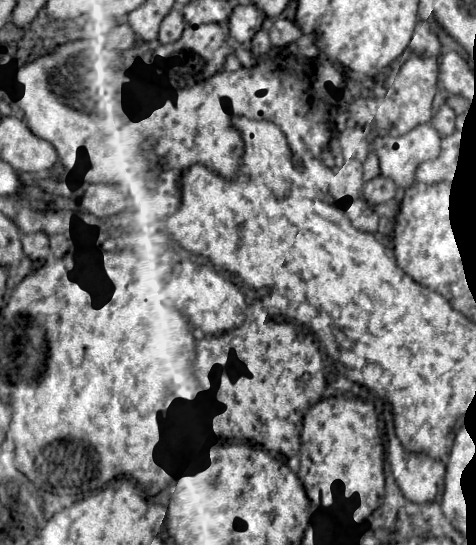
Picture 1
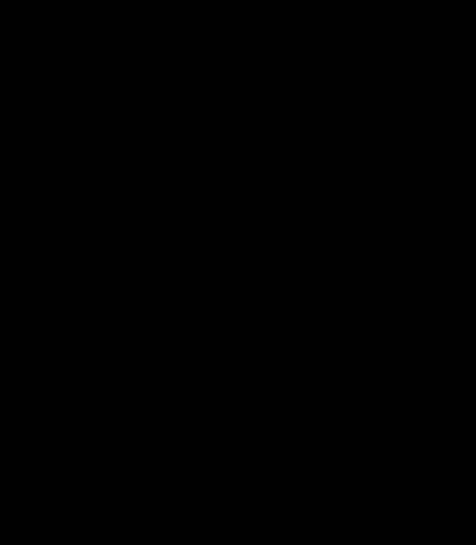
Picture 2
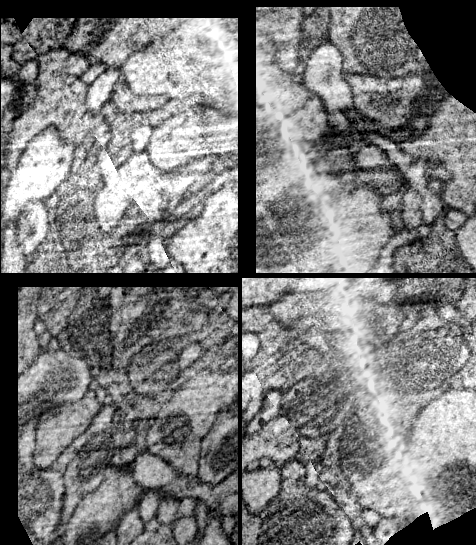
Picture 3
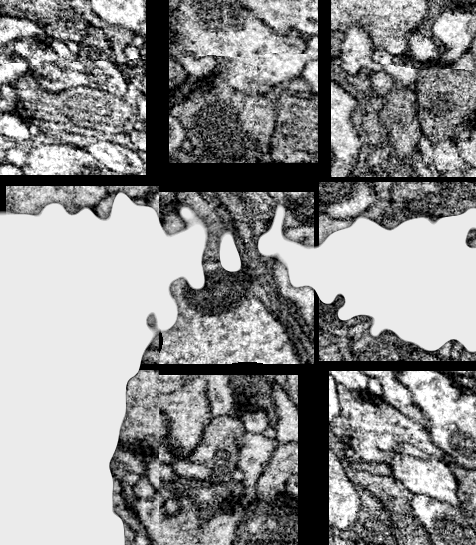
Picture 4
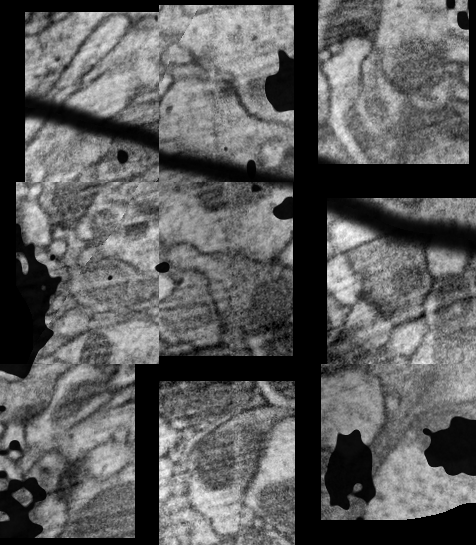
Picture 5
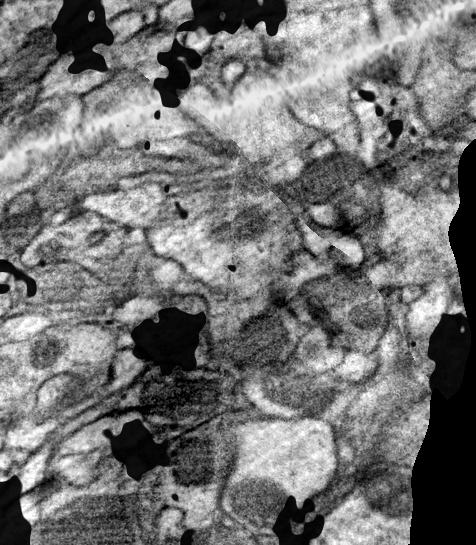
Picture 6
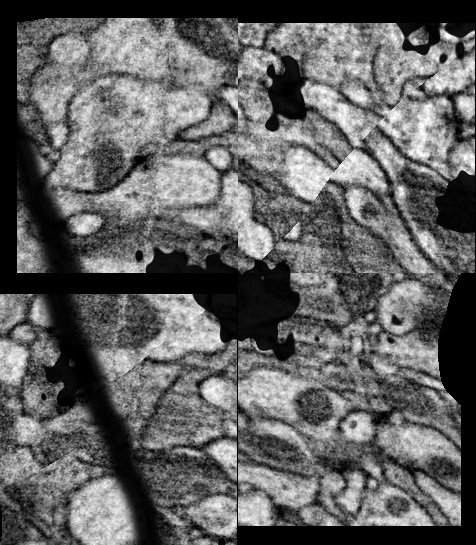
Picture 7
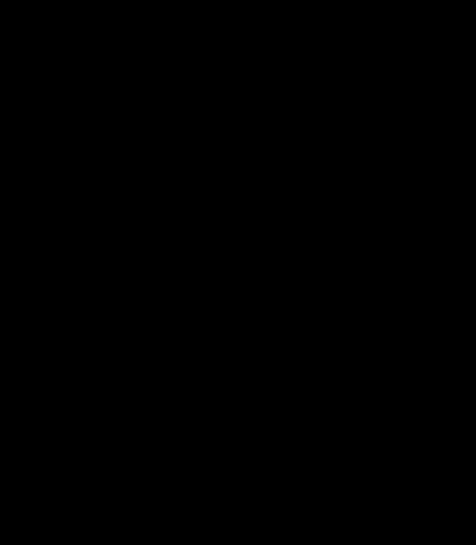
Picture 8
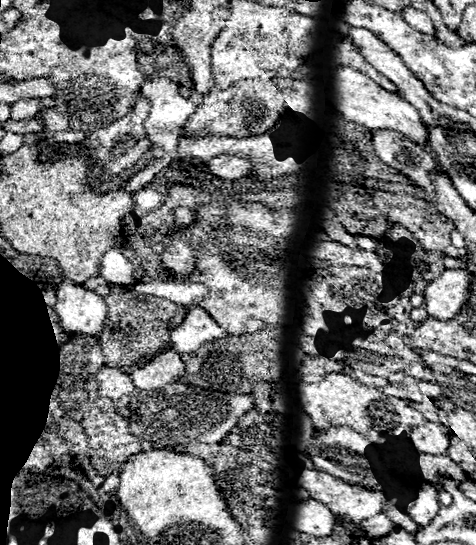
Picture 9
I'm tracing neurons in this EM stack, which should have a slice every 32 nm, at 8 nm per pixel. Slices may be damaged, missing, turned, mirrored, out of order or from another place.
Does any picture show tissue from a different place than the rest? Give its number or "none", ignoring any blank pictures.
1

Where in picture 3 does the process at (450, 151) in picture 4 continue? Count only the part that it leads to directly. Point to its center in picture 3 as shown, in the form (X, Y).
(471, 305)

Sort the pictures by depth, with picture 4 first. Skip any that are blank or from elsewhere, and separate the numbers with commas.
4, 6, 5, 9, 7, 3

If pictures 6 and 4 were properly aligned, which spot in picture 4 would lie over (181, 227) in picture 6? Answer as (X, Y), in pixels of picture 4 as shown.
(276, 29)

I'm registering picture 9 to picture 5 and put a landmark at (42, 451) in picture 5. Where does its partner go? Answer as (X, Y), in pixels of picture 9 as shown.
(394, 516)

